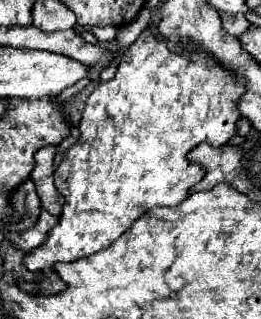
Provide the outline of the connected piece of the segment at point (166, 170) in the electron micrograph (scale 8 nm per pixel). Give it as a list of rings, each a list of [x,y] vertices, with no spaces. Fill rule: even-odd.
[[[145,29],[137,41],[121,55],[121,63],[119,63],[119,69],[117,69],[117,75],[111,79],[111,81],[103,81],[95,87],[95,91],[87,97],[87,103],[85,103],[85,109],[83,109],[83,117],[81,117],[81,123],[79,123],[79,139],[75,145],[69,147],[69,151],[65,153],[61,165],[57,167],[55,171],[55,187],[57,191],[65,197],[65,205],[63,205],[63,215],[61,215],[61,221],[49,231],[49,237],[43,245],[39,245],[37,249],[25,253],[23,257],[23,265],[33,271],[33,273],[39,273],[35,281],[19,281],[19,287],[27,293],[37,293],[37,295],[51,295],[51,293],[61,293],[63,289],[67,289],[67,285],[57,277],[57,271],[55,271],[55,263],[71,263],[71,261],[77,261],[77,259],[83,259],[83,257],[89,257],[93,253],[97,253],[99,249],[107,249],[121,233],[125,233],[143,213],[147,213],[147,209],[155,207],[155,205],[161,205],[161,207],[177,207],[187,195],[189,195],[189,189],[193,185],[197,185],[199,179],[203,179],[205,175],[205,169],[197,163],[191,163],[187,161],[187,153],[197,147],[199,143],[209,143],[209,145],[225,145],[235,133],[237,133],[237,121],[241,119],[241,113],[239,113],[239,107],[237,107],[237,101],[241,99],[245,91],[245,81],[241,75],[235,75],[231,71],[227,71],[223,65],[219,65],[215,59],[211,59],[207,53],[199,51],[197,47],[191,47],[187,49],[185,53],[173,53],[169,47],[167,47],[167,39],[161,37],[161,35],[153,35],[149,29]]]

